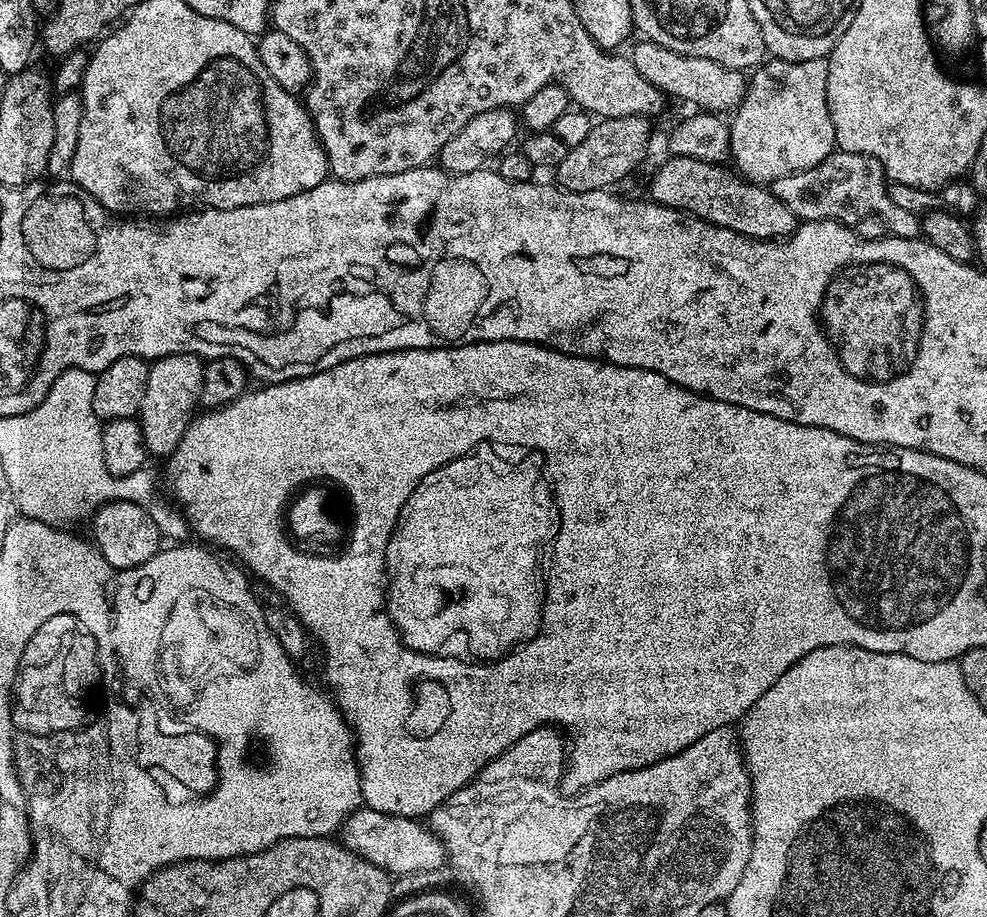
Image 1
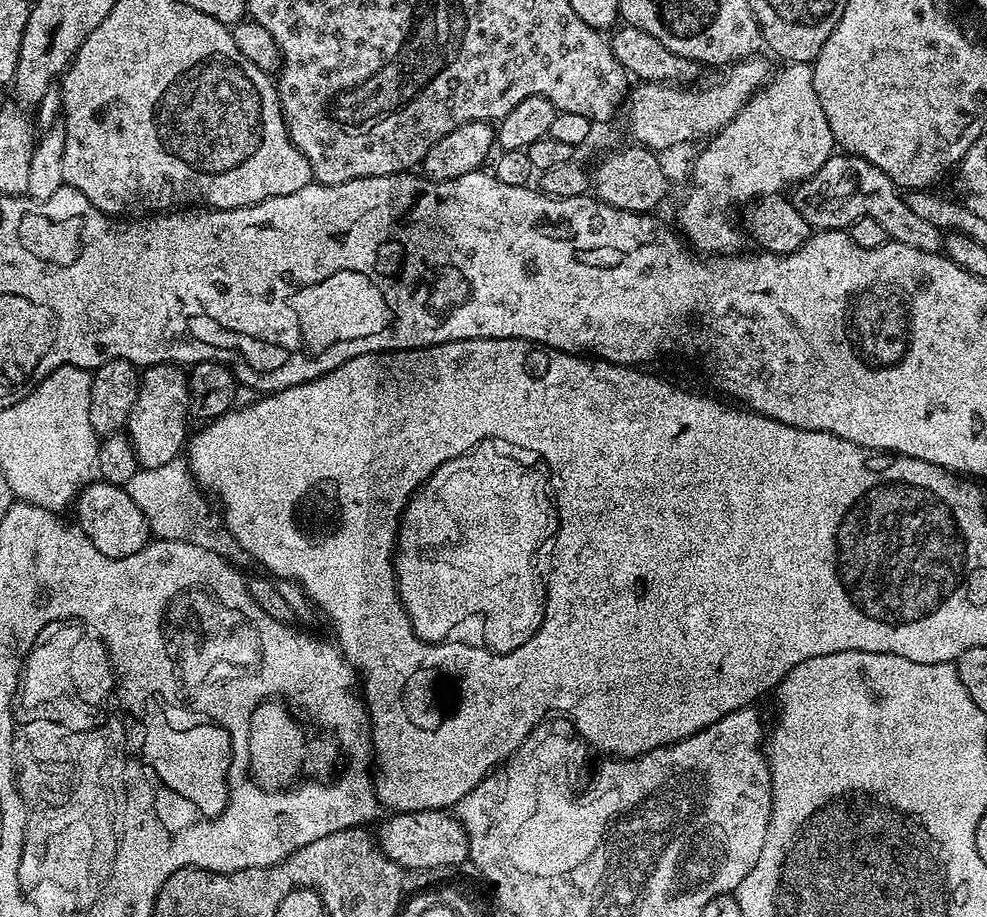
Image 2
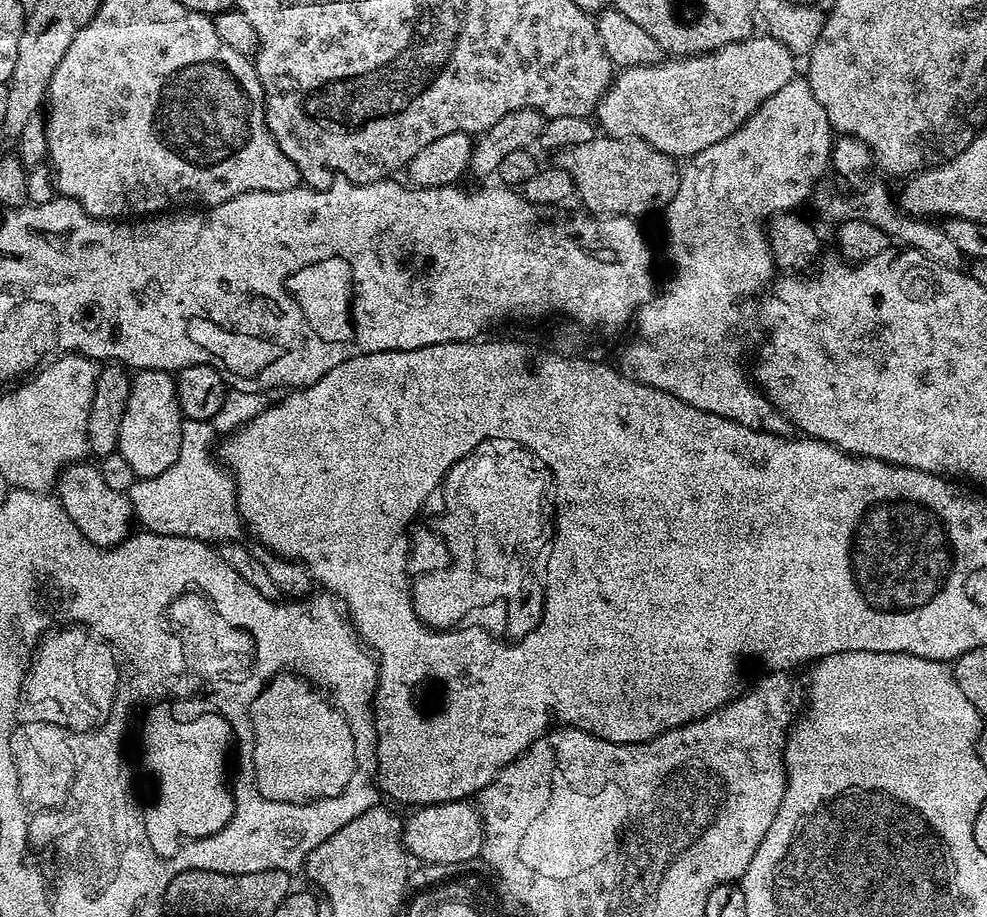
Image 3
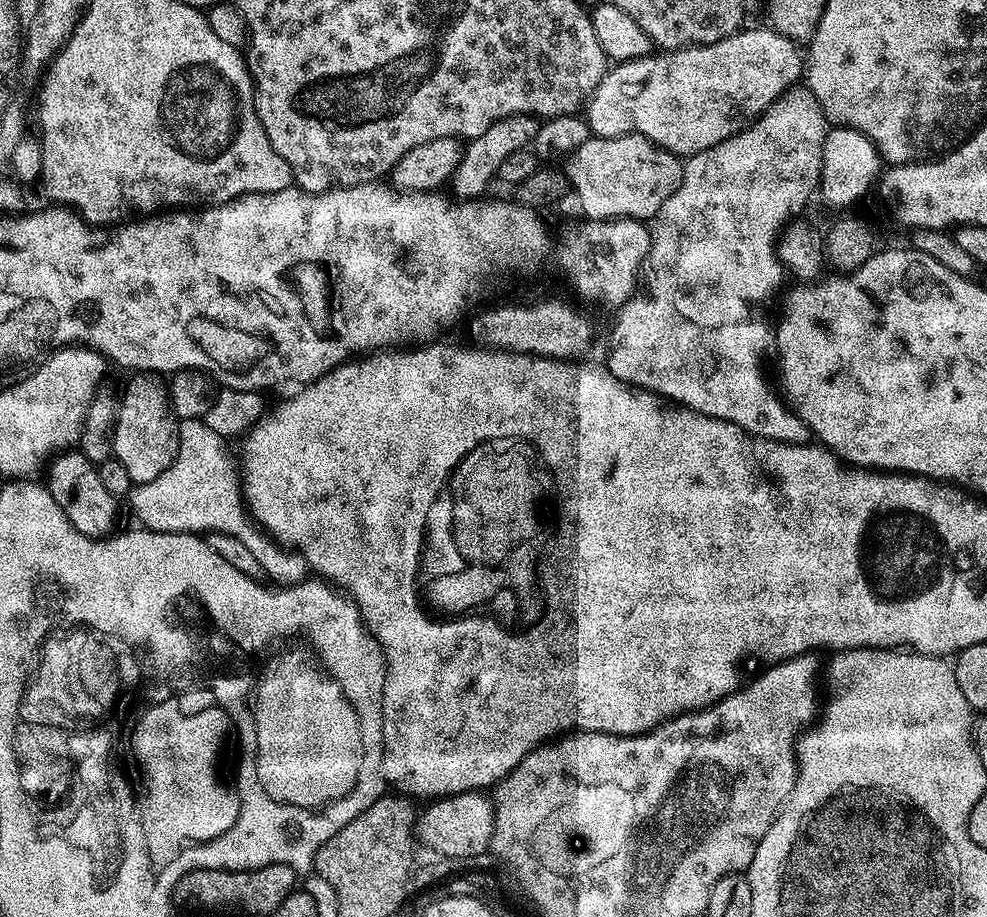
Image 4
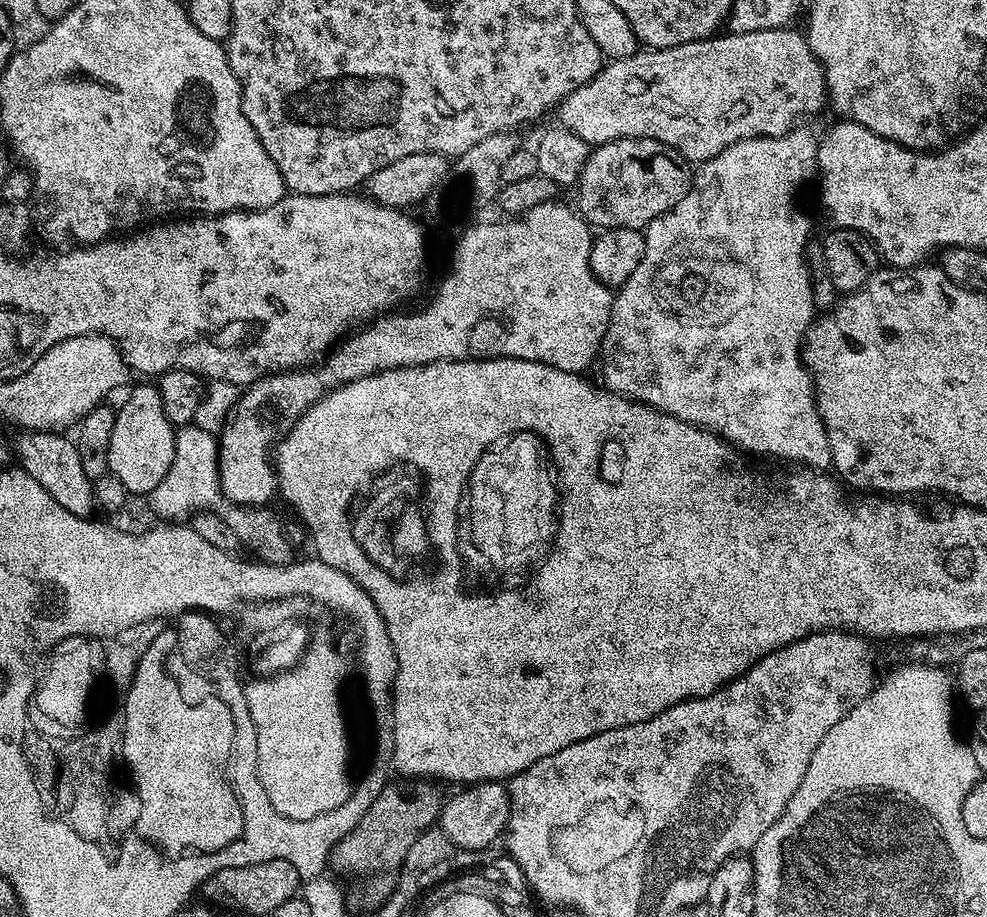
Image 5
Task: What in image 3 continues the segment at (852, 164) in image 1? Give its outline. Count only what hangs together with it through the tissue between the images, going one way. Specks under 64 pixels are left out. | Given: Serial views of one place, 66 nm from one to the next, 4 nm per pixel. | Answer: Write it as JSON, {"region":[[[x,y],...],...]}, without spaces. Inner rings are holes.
{"region":[[[872,184],[865,190],[861,196],[839,196],[836,192],[820,192],[817,191],[814,196],[816,200],[816,208],[828,220],[836,220],[835,222],[843,222],[845,220],[855,220],[857,218],[866,217],[871,224],[878,226],[878,230],[882,230],[889,239],[896,239],[904,244],[905,247],[911,248],[913,251],[928,255],[930,259],[938,261],[939,264],[947,268],[963,267],[964,255],[960,248],[956,246],[947,236],[941,225],[934,223],[926,218],[917,218],[908,215],[888,193],[888,188],[884,184]]]}

